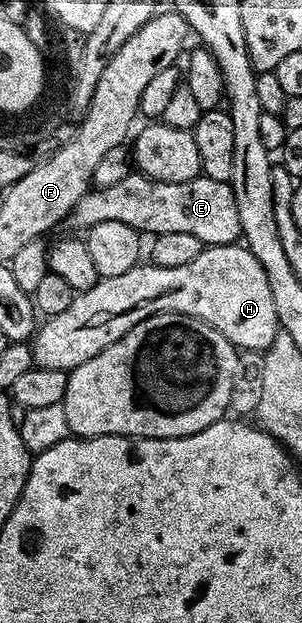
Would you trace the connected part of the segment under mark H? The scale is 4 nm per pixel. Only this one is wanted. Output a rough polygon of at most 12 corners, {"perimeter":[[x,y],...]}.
{"perimeter":[[245,245],[99,278],[49,316],[34,362],[69,373],[160,313],[243,352],[280,334]]}

